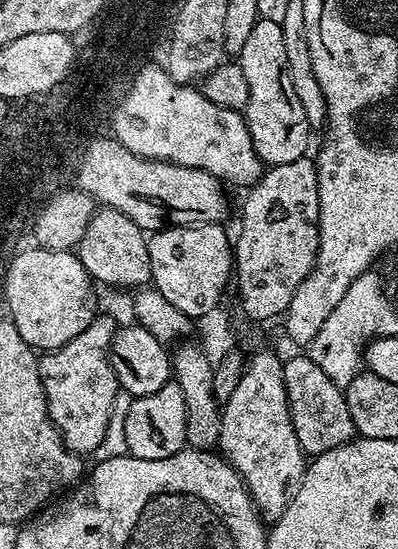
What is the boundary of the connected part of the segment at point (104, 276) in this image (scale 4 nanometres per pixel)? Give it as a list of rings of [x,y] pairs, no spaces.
[[[104,206],[96,211],[74,251],[97,285],[139,290],[151,281],[148,236],[126,214],[113,208]]]

